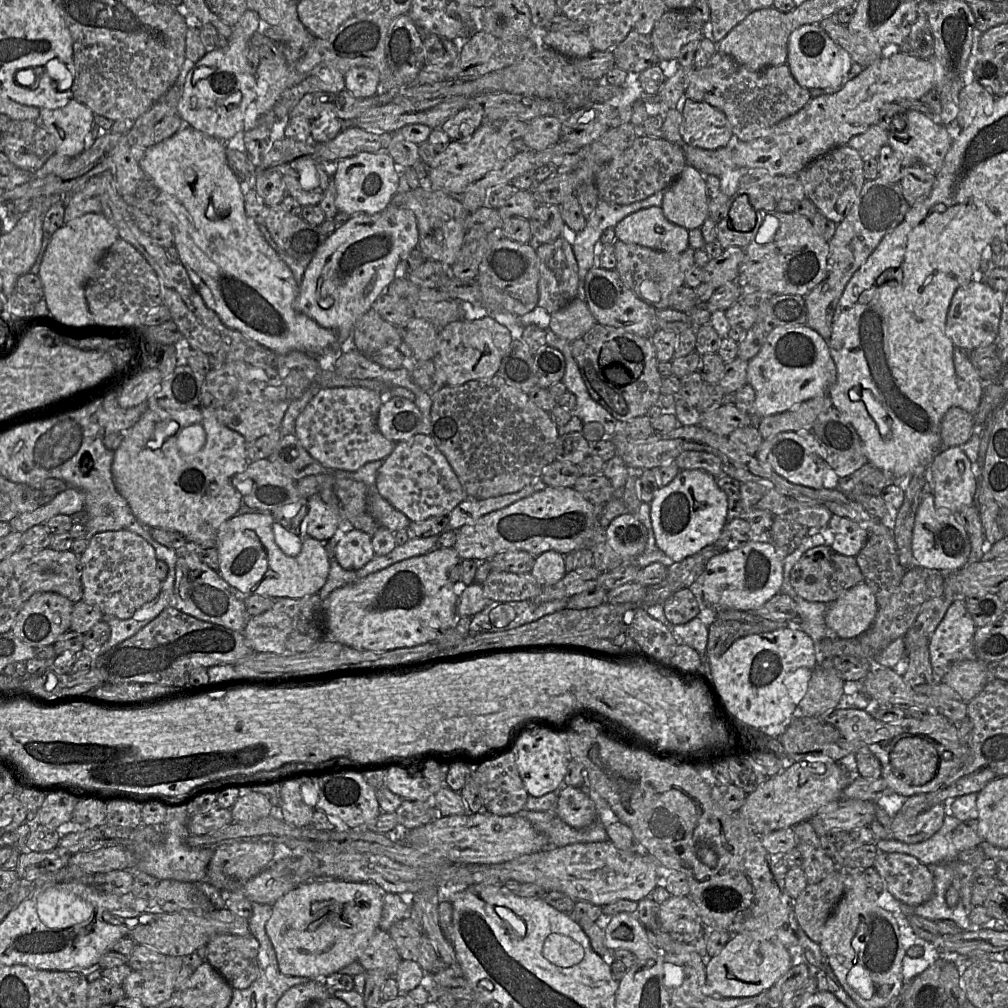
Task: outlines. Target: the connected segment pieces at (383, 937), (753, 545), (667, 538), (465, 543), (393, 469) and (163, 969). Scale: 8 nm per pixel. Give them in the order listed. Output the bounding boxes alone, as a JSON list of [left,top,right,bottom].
[[357,928,401,977],[703,534,783,611],[650,470,728,562],[454,486,597,560],[376,433,468,523],[122,956,182,1007]]

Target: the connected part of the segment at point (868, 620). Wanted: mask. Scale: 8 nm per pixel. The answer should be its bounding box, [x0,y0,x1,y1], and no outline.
[826,582,878,638]

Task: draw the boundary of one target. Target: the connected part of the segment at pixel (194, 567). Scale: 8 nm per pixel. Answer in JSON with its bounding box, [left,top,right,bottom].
[173,542,250,632]

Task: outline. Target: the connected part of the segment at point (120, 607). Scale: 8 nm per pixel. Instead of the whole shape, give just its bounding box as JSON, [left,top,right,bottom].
[79,531,161,619]

